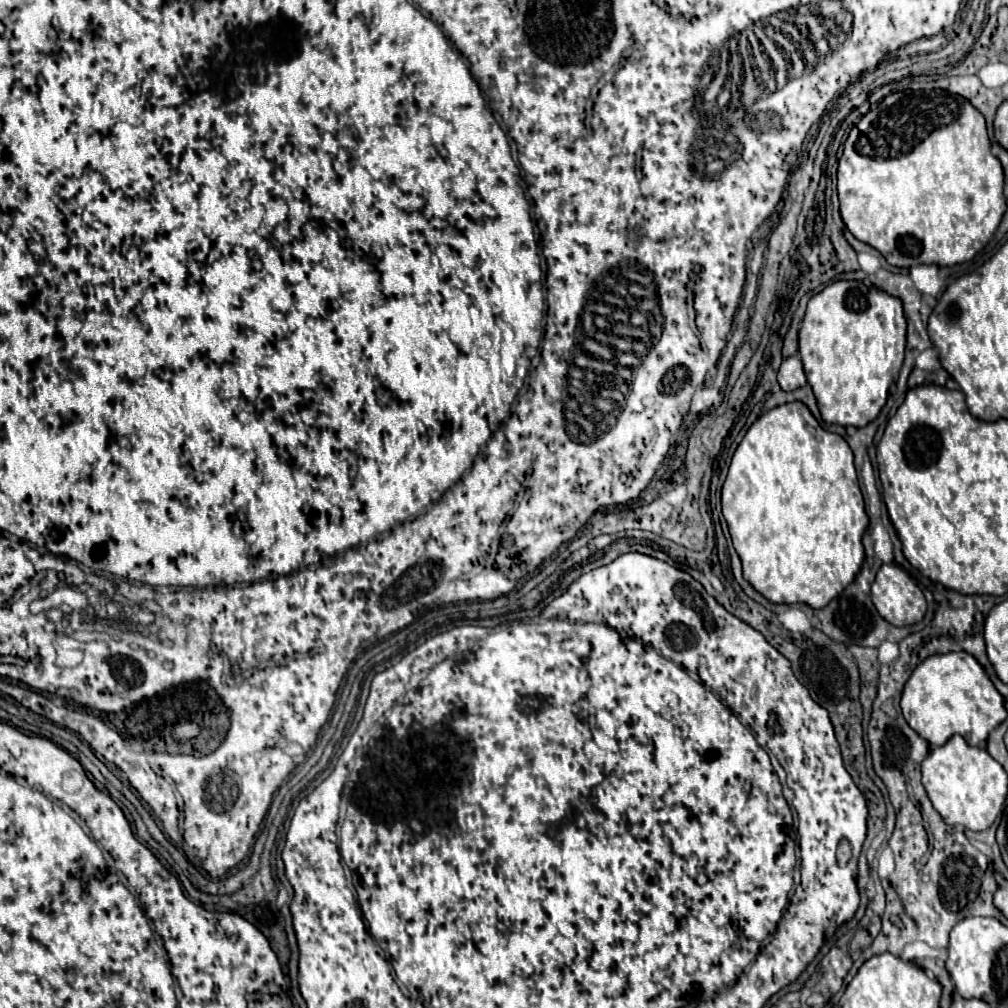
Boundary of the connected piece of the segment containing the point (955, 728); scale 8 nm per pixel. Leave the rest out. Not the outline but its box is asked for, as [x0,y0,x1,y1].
[901,651,1007,747]

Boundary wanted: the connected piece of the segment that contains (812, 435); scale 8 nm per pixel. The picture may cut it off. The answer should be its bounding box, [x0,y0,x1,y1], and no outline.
[723,401,869,609]

